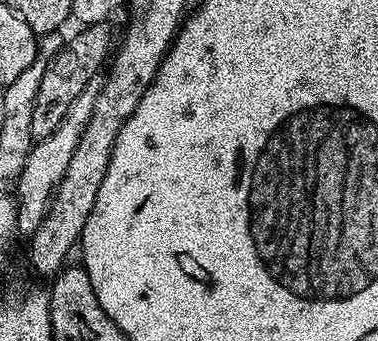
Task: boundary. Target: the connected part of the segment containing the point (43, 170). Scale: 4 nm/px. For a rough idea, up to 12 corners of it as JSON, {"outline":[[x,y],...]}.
{"outline":[[86,87],[16,181],[19,232],[44,221],[92,117]]}

